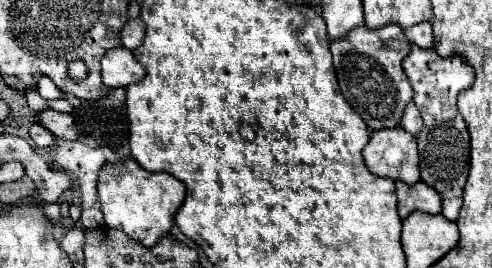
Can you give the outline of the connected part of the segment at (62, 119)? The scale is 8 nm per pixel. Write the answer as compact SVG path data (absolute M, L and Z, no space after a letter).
M44 110L38 114L38 118L40 118L40 124L48 128L54 136L64 138L64 140L78 140L78 130L70 114L62 114L56 110Z

